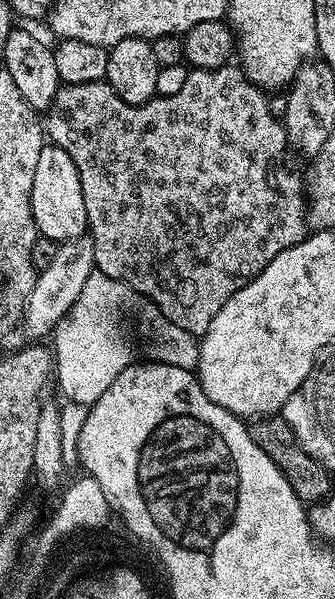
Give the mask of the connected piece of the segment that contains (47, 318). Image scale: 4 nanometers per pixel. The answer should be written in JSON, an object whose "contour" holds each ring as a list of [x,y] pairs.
{"contour":[[[87,232],[76,237],[75,240],[58,243],[51,260],[44,263],[38,271],[35,287],[31,290],[25,305],[21,330],[31,337],[28,339],[46,339],[54,327],[68,317],[69,310],[79,298],[79,293],[83,292],[88,276],[94,272],[94,240]]]}

